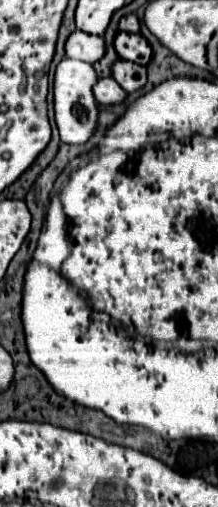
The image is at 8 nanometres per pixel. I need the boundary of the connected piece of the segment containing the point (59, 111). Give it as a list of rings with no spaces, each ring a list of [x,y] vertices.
[[[62,58],[54,76],[54,118],[60,132],[60,140],[66,144],[82,144],[90,138],[96,128],[96,100],[92,96],[92,86],[98,80],[92,64]]]

